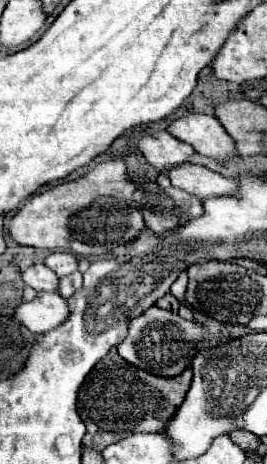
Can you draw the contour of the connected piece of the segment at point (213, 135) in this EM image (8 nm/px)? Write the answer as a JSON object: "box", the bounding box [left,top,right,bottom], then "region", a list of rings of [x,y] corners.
{"box":[167,113,235,157],"region":[[[191,113],[171,121],[167,131],[189,143],[197,153],[205,157],[231,157],[235,155],[235,143],[213,115]]]}

